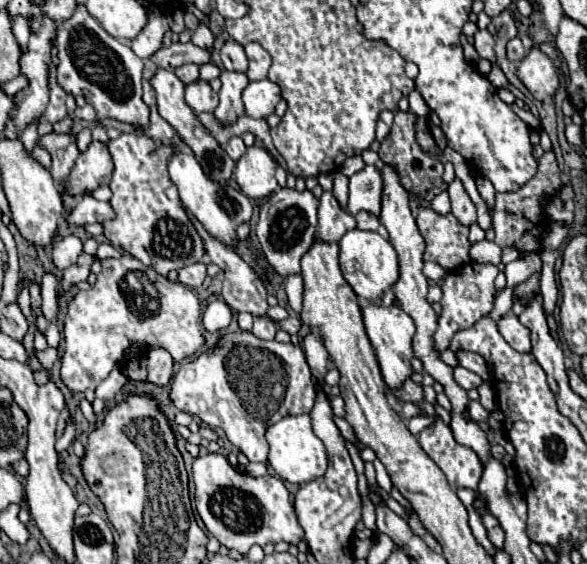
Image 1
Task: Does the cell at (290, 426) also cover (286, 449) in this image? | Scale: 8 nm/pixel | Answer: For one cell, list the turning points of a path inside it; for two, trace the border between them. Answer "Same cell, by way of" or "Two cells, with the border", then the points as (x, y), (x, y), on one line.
Same cell, by way of (288, 449)

